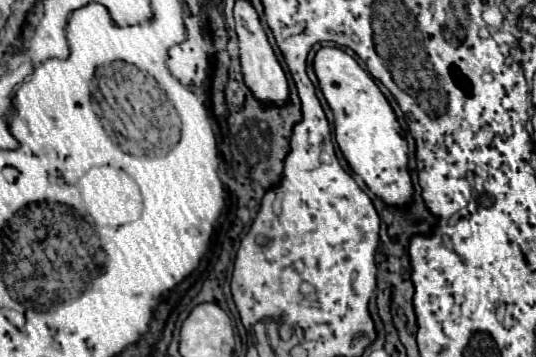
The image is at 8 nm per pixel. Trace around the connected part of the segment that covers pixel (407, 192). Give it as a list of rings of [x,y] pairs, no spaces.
[[[321,48],[315,56],[313,68],[335,118],[337,144],[351,170],[361,176],[367,188],[387,206],[405,208],[413,200],[415,188],[407,166],[407,140],[401,136],[401,124],[387,98],[369,72],[365,72],[353,56],[339,48]]]

